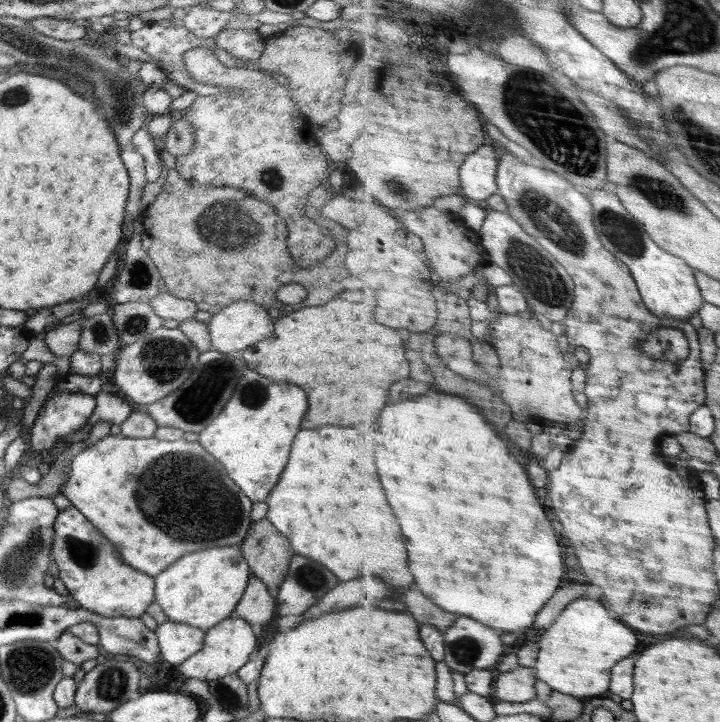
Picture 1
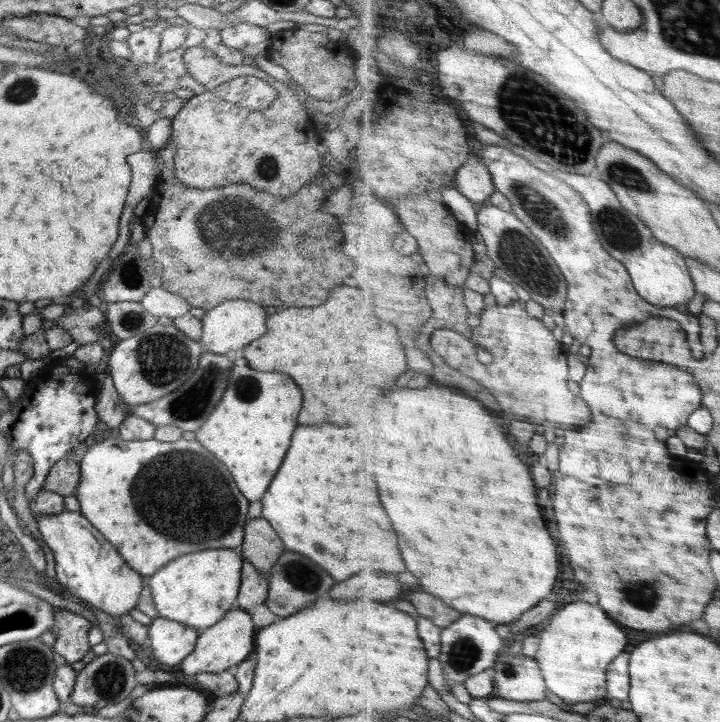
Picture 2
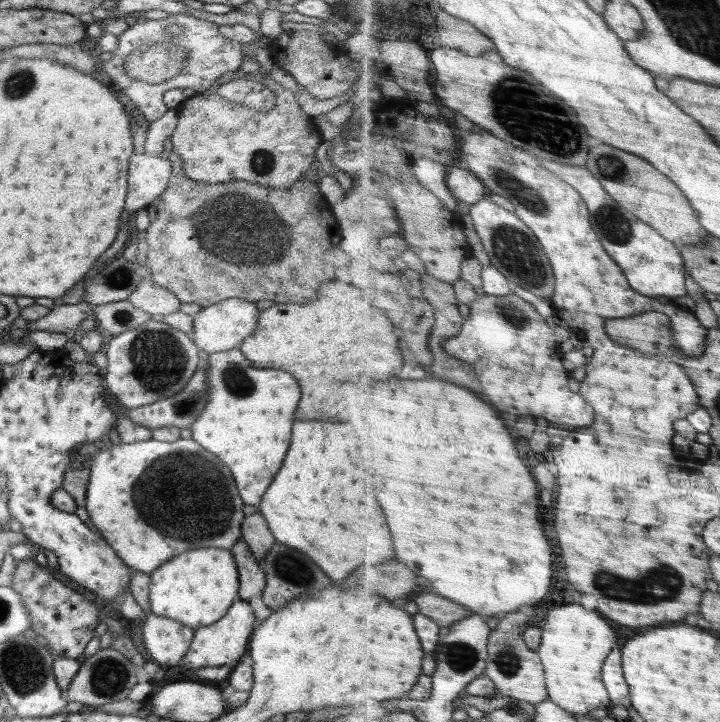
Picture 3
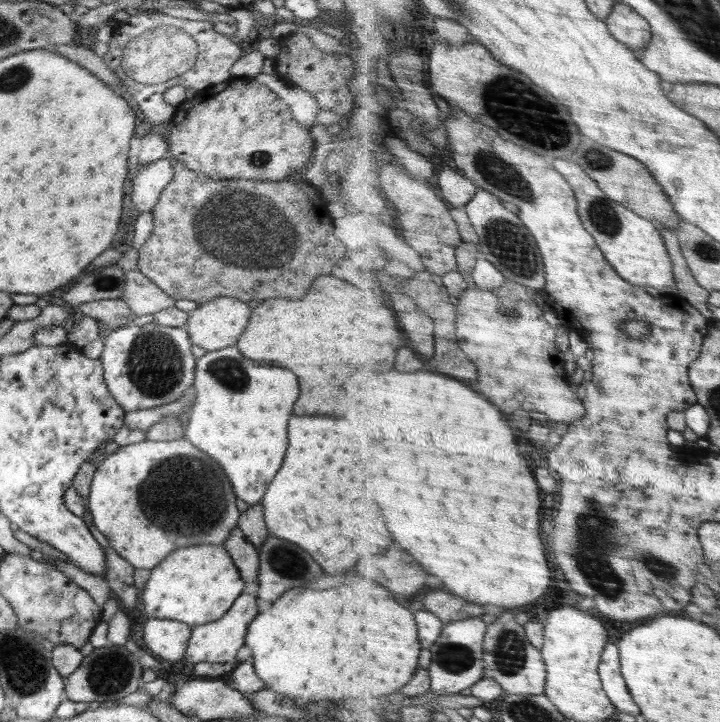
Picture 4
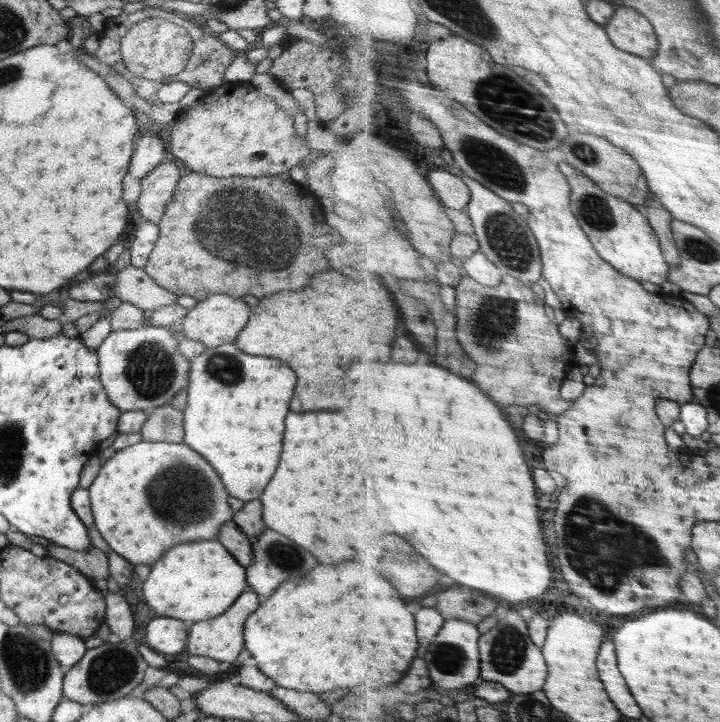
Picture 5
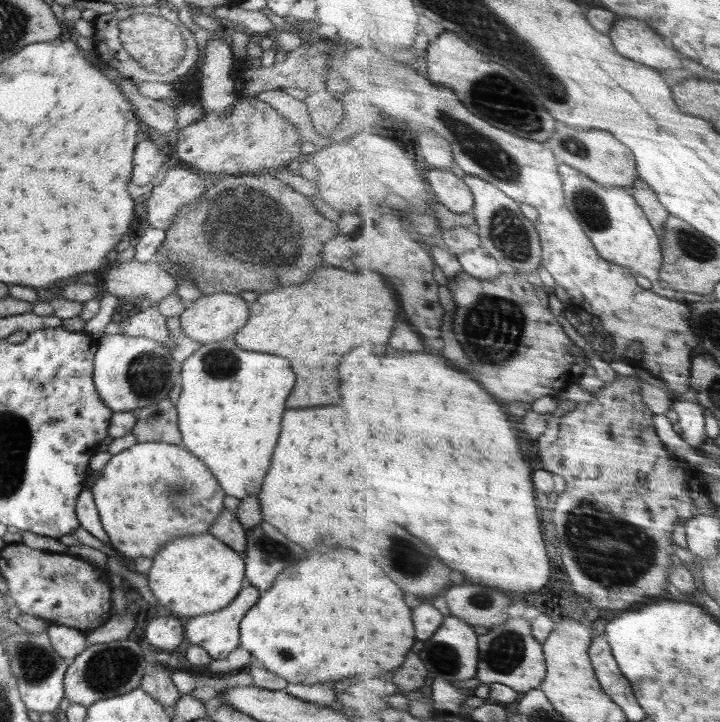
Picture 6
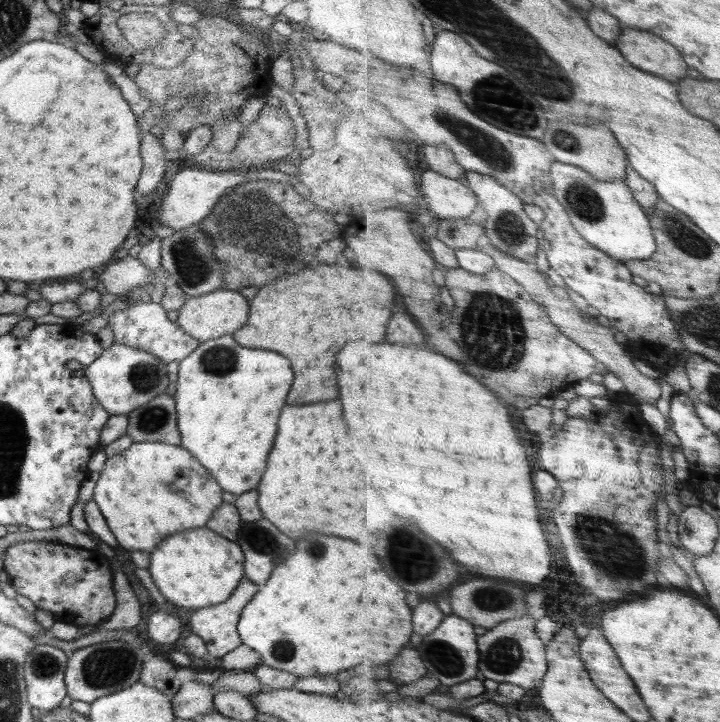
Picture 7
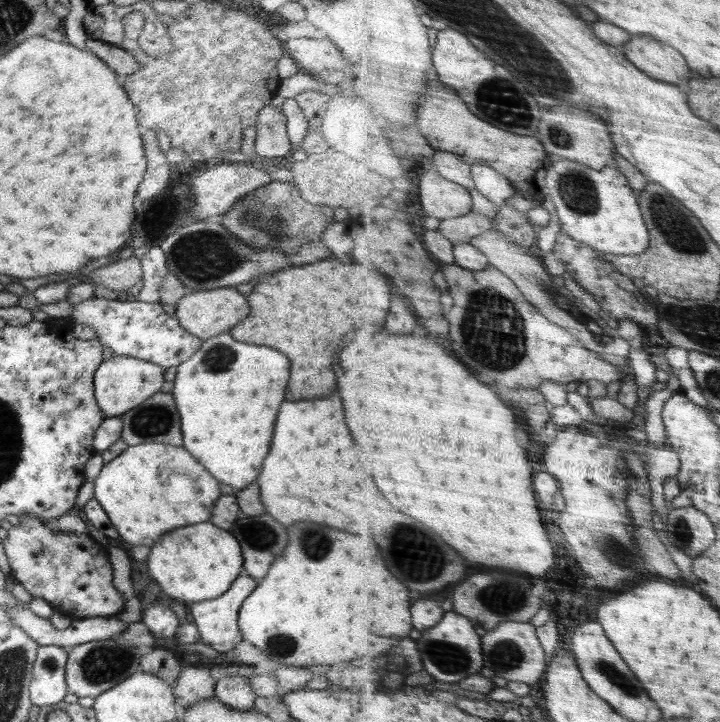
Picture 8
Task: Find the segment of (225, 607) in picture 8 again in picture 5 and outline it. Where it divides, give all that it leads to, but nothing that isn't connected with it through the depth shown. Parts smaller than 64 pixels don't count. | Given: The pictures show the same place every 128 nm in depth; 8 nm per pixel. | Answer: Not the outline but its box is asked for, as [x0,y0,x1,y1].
[187,588,260,664]

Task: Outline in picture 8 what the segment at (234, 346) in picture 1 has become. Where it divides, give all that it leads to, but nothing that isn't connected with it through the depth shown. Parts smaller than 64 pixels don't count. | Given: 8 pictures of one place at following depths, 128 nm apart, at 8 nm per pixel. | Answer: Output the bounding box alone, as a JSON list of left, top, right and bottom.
[175,288,251,340]

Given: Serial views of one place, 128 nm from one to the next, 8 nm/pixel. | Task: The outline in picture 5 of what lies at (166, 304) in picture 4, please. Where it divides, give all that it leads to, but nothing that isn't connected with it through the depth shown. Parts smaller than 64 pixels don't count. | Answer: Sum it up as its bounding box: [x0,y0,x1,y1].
[112,265,177,314]

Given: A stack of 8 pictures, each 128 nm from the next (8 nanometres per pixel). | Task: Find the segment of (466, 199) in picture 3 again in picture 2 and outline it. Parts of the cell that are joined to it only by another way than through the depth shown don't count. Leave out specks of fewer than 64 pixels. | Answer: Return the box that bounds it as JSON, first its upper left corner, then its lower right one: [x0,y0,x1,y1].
[456,155,497,203]

